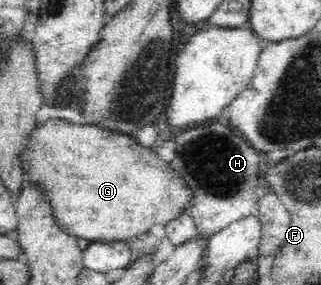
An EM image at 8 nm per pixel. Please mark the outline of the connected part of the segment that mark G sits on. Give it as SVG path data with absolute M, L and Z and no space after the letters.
M47 119L29 131L20 162L28 184L36 186L48 201L56 224L77 239L127 241L156 225L165 226L192 201L188 184L170 164L158 158L152 149L142 147L136 138L96 125L74 125L64 119Z

